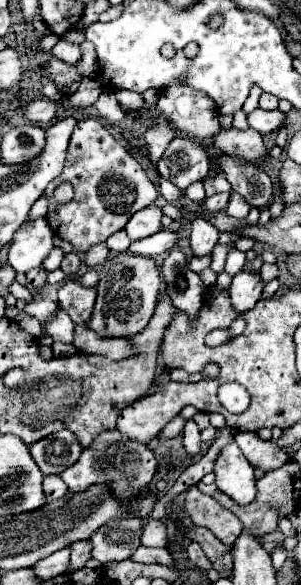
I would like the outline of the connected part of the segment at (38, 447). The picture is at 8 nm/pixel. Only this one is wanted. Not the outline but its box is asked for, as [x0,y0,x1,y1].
[29,429,83,475]

